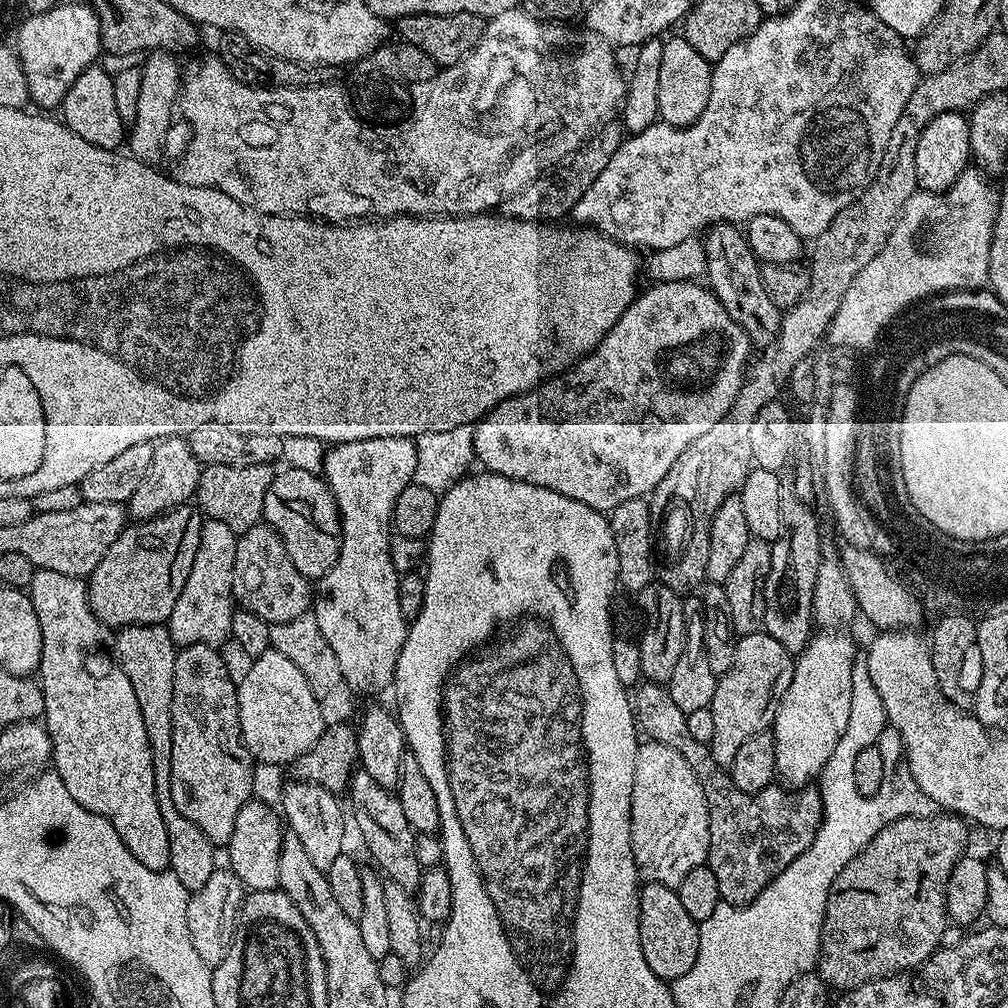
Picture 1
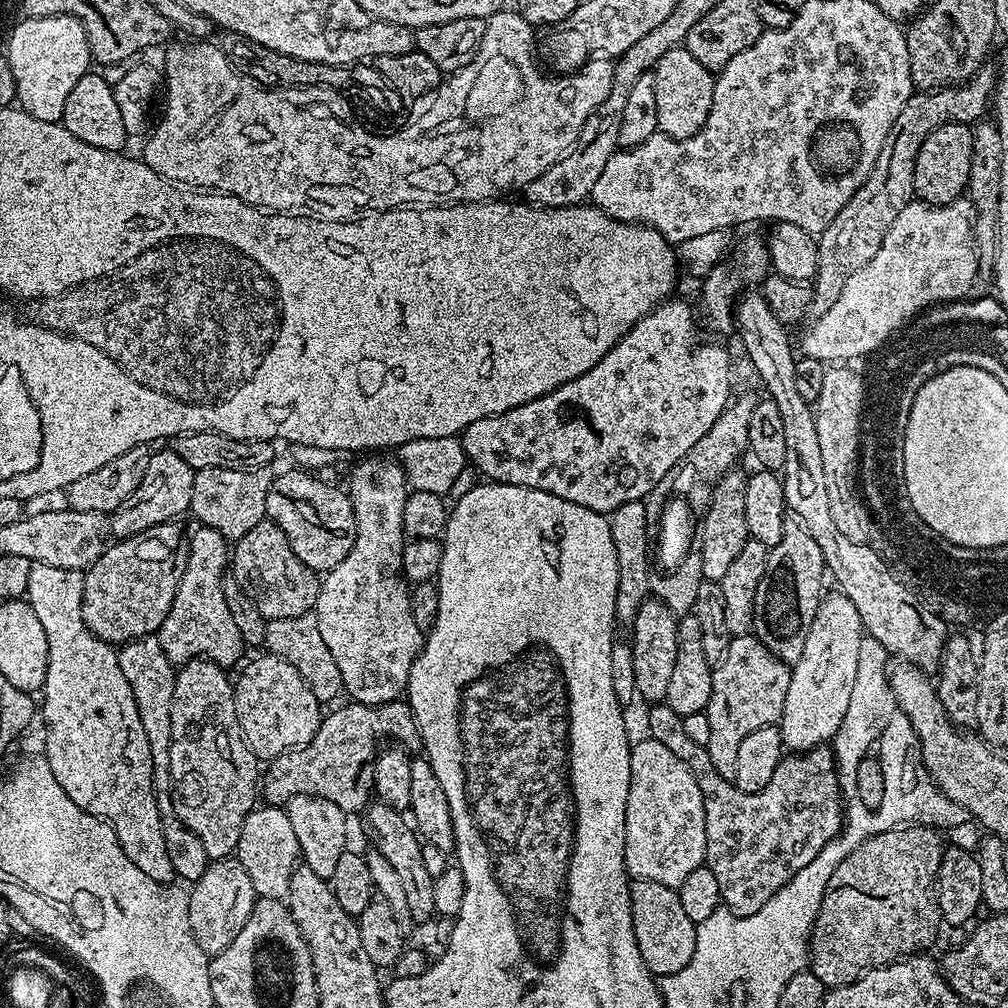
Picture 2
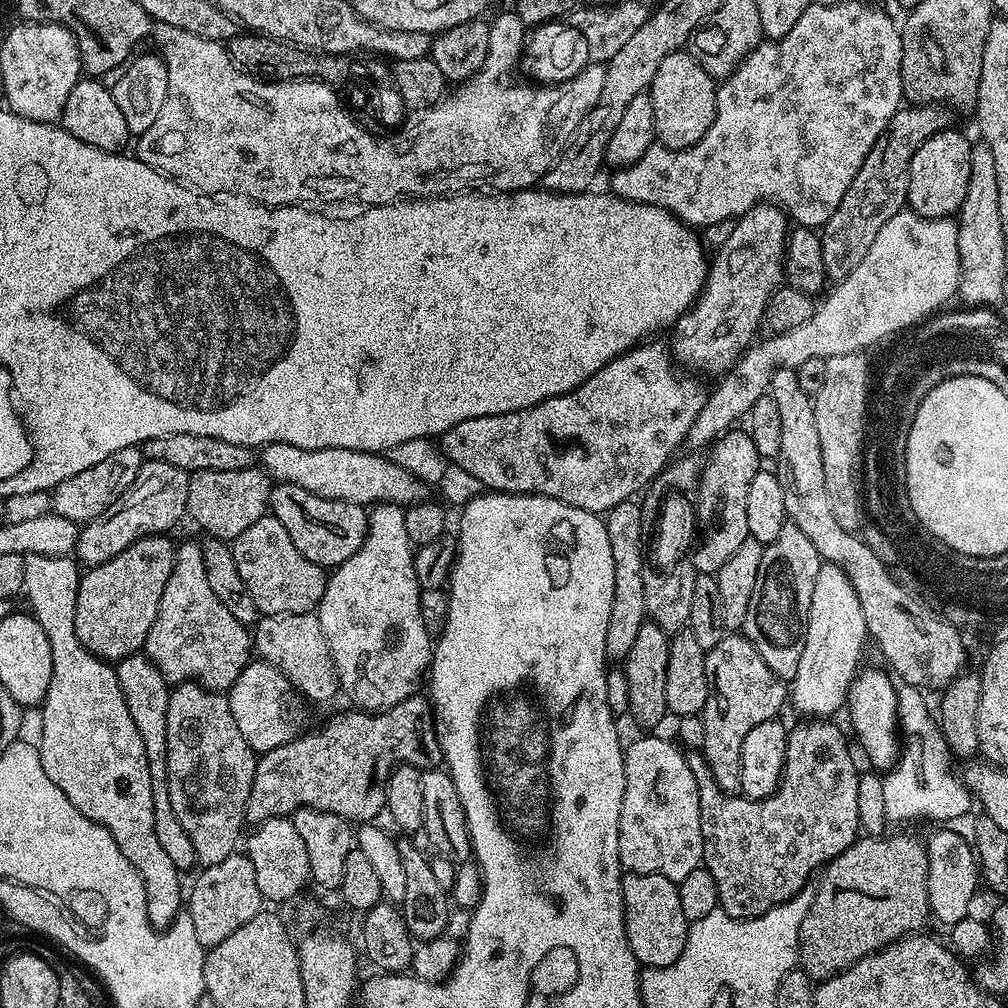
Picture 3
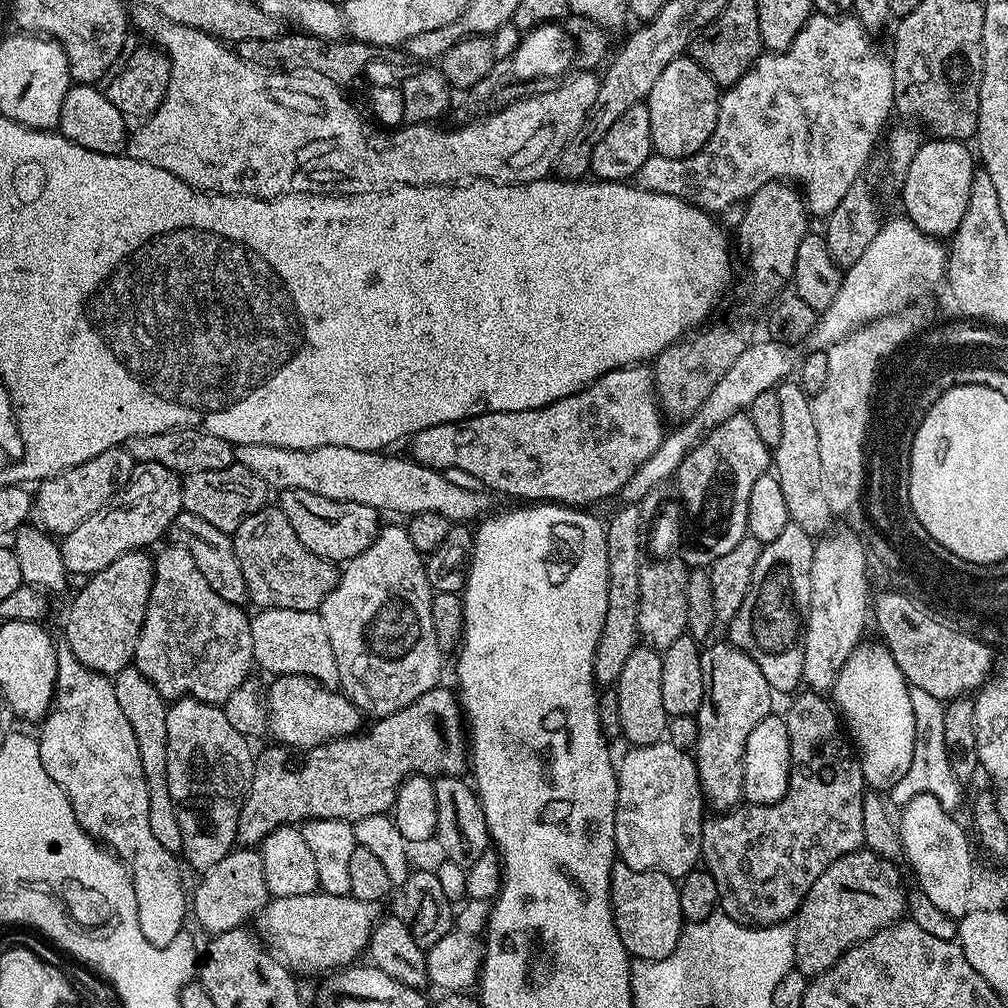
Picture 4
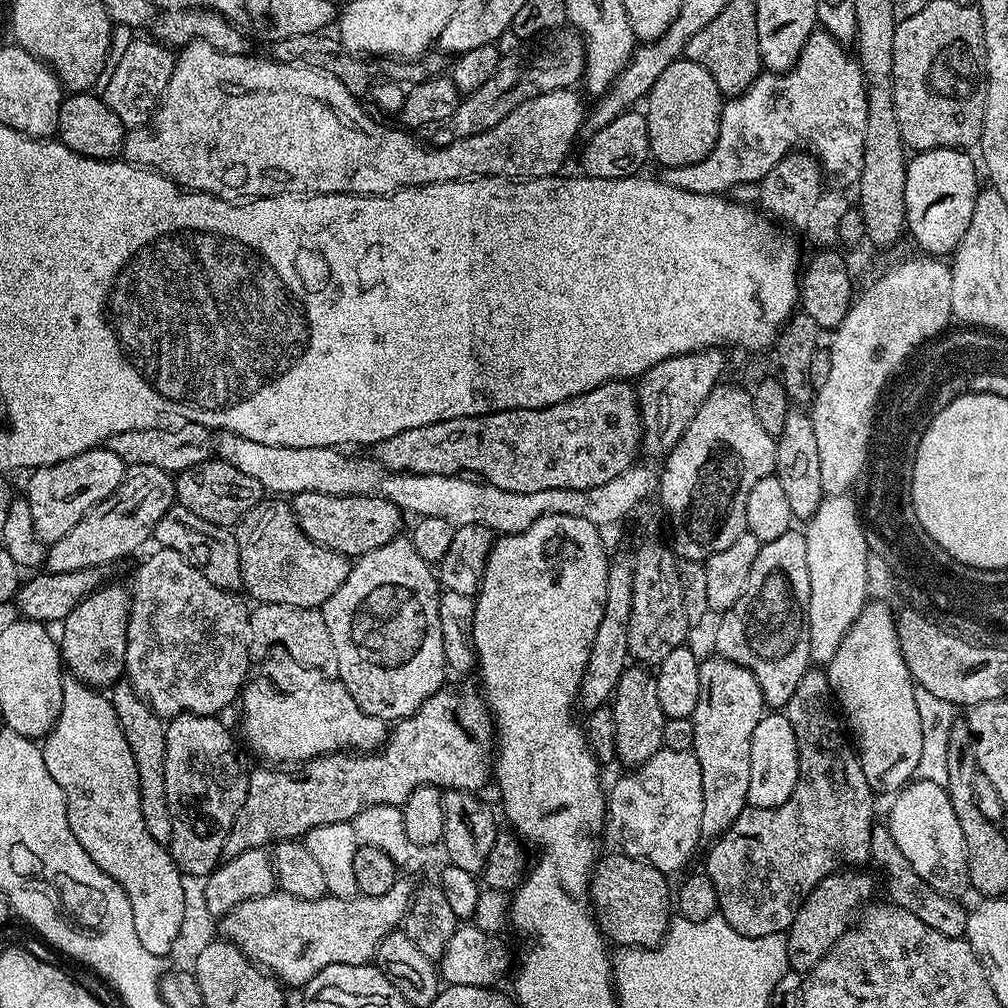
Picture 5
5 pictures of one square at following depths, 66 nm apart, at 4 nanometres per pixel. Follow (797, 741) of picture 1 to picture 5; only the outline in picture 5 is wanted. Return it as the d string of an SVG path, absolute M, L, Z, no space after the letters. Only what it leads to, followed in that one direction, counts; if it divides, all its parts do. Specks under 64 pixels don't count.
M825 495L824 501L818 506L818 510L806 522L803 529L806 538L806 570L810 570L810 606L808 607L808 629L810 630L810 654L813 661L817 665L826 666L834 658L834 654L838 654L838 646L842 642L842 638L846 638L846 630L850 630L850 626L858 618L858 614L863 610L865 604L869 603L868 596L868 536L864 533L864 528L860 525L860 516L862 520L862 512L856 509L856 504L851 500L851 495L842 496Z

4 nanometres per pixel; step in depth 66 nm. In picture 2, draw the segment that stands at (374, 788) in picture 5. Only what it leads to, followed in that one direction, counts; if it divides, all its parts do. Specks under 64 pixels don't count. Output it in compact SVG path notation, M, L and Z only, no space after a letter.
M401 698L392 700L389 704L357 704L347 702L341 708L336 708L332 713L325 715L321 719L314 734L308 744L300 748L290 749L278 757L274 757L267 765L266 771L262 776L262 796L269 805L287 805L290 798L298 794L310 794L318 798L324 798L326 802L334 802L345 814L363 813L367 809L374 796L374 770L376 769L376 757L378 749L381 747L380 740L384 742L395 742L400 746L416 744L418 733L416 730L416 717L412 715L412 708L408 705L407 699Z

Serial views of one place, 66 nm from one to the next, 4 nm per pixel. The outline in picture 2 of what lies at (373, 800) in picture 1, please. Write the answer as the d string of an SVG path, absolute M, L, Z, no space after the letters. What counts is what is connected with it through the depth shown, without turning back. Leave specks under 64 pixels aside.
M379 802L369 803L362 819L368 827L368 836L371 847L377 848L378 851L394 866L394 874L397 882L402 885L402 892L406 898L406 910L410 910L410 918L416 924L422 924L427 920L433 919L437 915L434 906L434 886L435 879L426 871L426 865L422 862L422 850L424 844L418 835L415 827L406 819L405 813L398 808L391 808Z

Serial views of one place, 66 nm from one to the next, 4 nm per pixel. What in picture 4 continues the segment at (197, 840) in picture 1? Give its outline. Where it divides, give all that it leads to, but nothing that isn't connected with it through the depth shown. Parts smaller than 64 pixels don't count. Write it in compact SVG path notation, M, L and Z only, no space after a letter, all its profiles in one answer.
M134 666L123 668L112 680L118 706L134 730L138 742L138 754L142 757L142 774L146 774L146 790L150 794L150 830L161 846L166 846L174 854L182 853L182 830L178 827L176 803L170 798L168 771L166 770L166 714L168 704L164 697L154 690L154 686Z

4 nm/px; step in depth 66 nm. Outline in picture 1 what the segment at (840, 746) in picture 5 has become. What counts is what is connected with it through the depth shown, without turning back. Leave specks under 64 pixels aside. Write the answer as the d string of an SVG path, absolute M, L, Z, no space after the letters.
M644 682L635 689L634 715L637 725L648 731L649 741L670 746L686 758L690 770L694 770L694 778L698 778L698 786L702 786L702 794L706 794L710 818L706 863L710 870L714 870L714 878L718 878L721 901L743 906L756 900L770 881L778 878L778 874L782 874L782 870L786 870L786 866L814 842L820 819L824 817L824 803L819 791L812 786L799 790L773 786L754 793L738 790L729 769L714 762L711 747L690 734L688 713L674 703L670 690L663 684Z

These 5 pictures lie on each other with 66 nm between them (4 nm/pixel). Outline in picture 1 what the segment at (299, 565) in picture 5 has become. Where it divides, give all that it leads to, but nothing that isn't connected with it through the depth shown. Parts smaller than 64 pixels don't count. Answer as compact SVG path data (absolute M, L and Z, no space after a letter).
M263 522L239 533L234 554L232 595L243 611L258 614L258 618L271 625L290 622L290 618L298 618L314 604L313 585L298 574L279 534Z

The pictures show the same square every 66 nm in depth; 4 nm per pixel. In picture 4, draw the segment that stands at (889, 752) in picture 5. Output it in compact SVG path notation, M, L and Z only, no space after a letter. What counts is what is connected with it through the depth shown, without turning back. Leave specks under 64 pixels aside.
M861 642L856 645L850 658L846 658L838 678L832 683L830 696L833 696L831 699L839 715L846 721L846 732L858 753L865 785L884 794L901 781L910 768L914 755L915 722L914 712L910 706L908 681L905 680L902 670L898 670L898 662L894 662L894 654L890 654L888 647L883 642L875 643Z

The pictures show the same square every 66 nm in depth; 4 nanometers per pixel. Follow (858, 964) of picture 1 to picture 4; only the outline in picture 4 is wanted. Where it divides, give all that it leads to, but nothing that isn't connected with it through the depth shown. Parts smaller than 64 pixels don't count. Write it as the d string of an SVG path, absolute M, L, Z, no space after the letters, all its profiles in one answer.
M851 852L826 866L794 917L795 971L809 978L830 970L856 943L897 923L906 912L906 887L893 861L876 852Z

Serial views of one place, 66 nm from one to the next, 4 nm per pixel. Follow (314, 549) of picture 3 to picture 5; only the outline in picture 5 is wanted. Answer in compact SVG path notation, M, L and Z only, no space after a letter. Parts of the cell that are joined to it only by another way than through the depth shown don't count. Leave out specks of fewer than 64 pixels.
M298 492L291 497L292 513L306 538L349 558L365 556L378 546L401 535L402 513L394 502L381 496L331 496L317 492Z

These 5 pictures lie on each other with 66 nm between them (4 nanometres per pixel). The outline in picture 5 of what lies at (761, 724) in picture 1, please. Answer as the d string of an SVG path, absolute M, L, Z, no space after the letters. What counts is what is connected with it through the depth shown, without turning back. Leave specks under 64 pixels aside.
M719 654L700 660L698 706L694 706L691 717L694 740L690 751L698 758L698 766L702 766L700 835L705 841L715 841L736 821L738 814L749 807L750 738L754 738L754 726L758 726L765 714L758 678L754 678L746 666L738 666L738 662L730 662Z

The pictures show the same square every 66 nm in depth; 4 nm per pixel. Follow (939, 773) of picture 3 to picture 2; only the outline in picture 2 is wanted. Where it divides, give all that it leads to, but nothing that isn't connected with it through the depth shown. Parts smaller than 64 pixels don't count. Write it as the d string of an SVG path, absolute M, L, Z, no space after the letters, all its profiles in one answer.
M897 708L894 714L890 714L890 719L876 743L876 754L880 757L885 780L882 800L876 809L872 809L872 815L880 816L880 820L888 816L888 820L892 820L892 828L920 823L924 827L945 830L944 828L958 828L966 822L969 823L969 811L946 798L944 792L933 782L920 758L919 746L920 740L913 724L908 716Z

